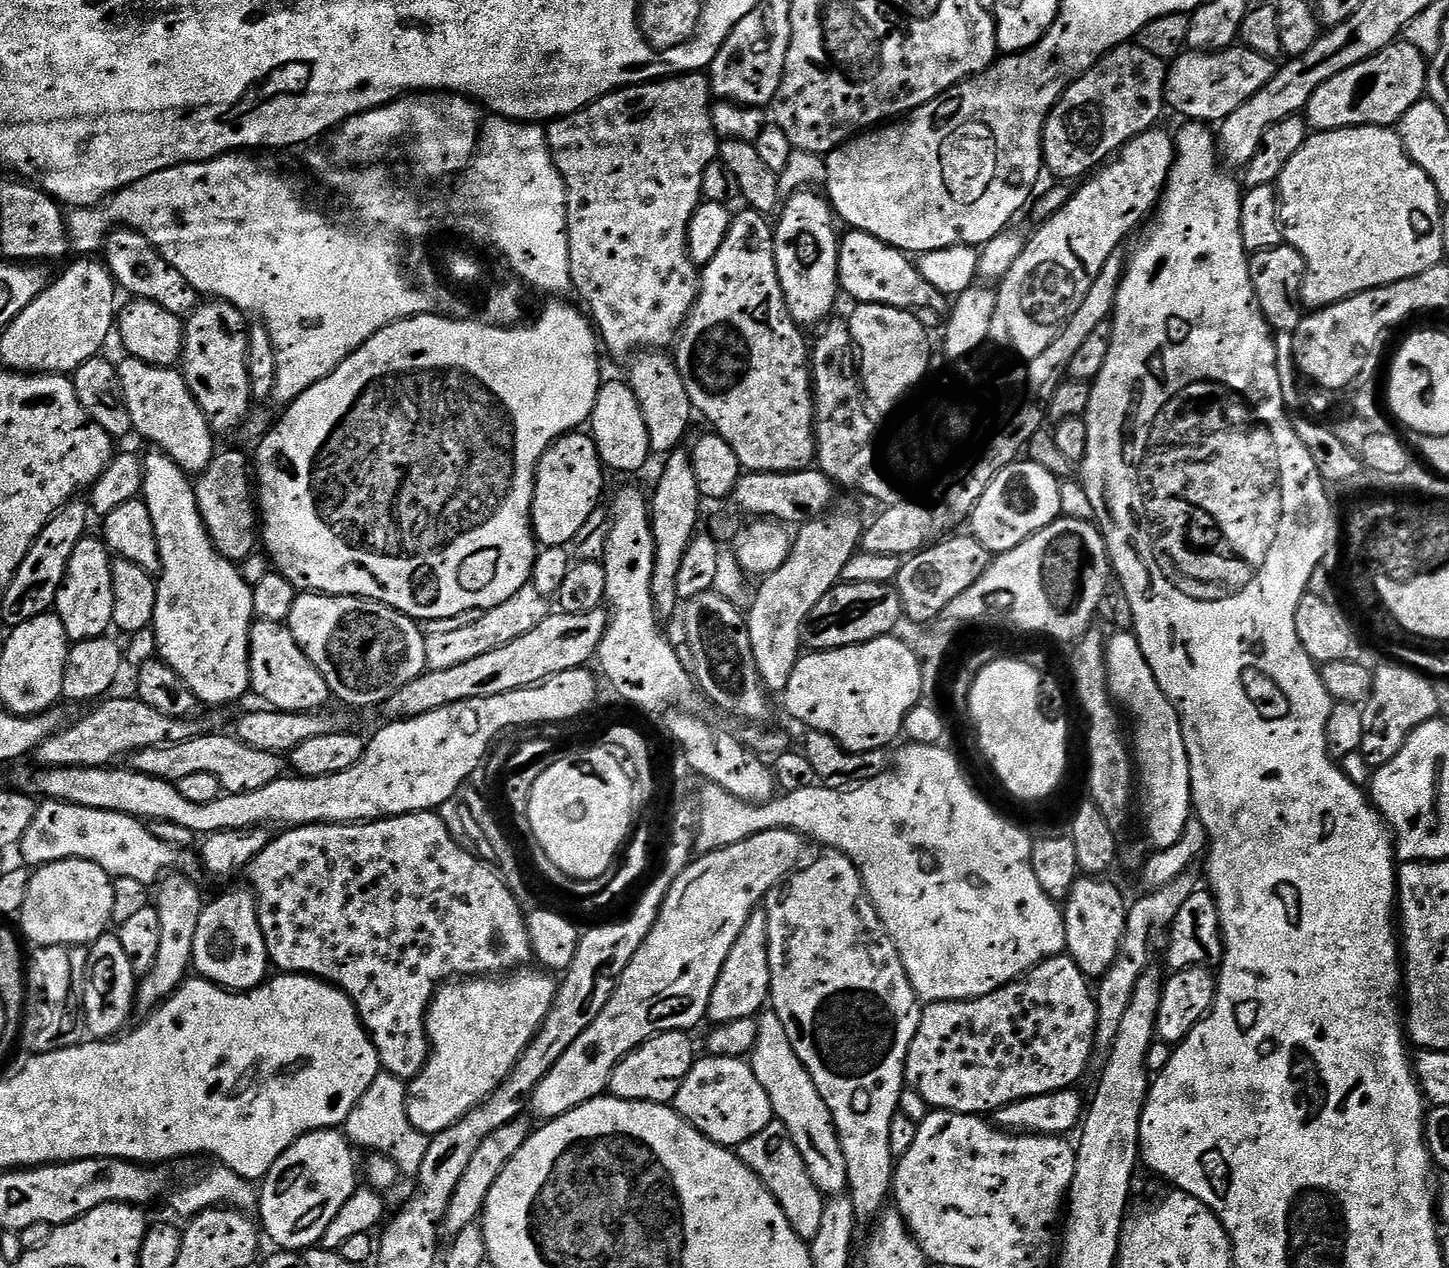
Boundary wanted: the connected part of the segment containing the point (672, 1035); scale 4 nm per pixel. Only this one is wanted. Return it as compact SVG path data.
M687 1031L659 1032L657 1036L651 1036L646 1043L636 1047L626 1059L618 1062L608 1083L608 1092L620 1100L671 1105L694 1063L692 1040L688 1036L691 1035Z

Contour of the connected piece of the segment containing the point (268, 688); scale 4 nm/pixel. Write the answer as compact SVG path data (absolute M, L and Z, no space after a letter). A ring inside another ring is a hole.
M256 620L250 630L250 674L253 693L264 699L267 707L278 712L315 712L321 708L330 693L326 678L306 658L298 646L294 634L290 634L287 623Z

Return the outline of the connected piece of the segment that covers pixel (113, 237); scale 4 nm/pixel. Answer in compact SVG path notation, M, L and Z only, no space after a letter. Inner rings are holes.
M121 226L108 233L102 249L102 259L108 269L112 271L117 285L123 291L125 288L129 292L127 294L129 297L154 302L158 306L162 306L162 310L170 310L170 314L181 318L191 316L202 303L202 297L199 292L194 290L194 286L190 286L190 282L186 282L186 278L182 278L182 274L178 274L178 270L174 270L174 266L170 266L170 262L166 262L166 258L162 258L160 251L141 232L135 232L132 228Z

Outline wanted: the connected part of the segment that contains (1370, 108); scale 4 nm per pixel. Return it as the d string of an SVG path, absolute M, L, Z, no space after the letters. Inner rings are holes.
M1397 42L1386 46L1378 54L1358 62L1358 66L1350 66L1350 70L1342 70L1342 74L1334 74L1330 82L1322 82L1318 90L1310 98L1306 109L1306 120L1313 129L1322 132L1333 132L1335 128L1351 128L1361 124L1375 124L1377 126L1392 126L1425 95L1428 82L1428 64L1426 56L1419 52L1412 44Z

